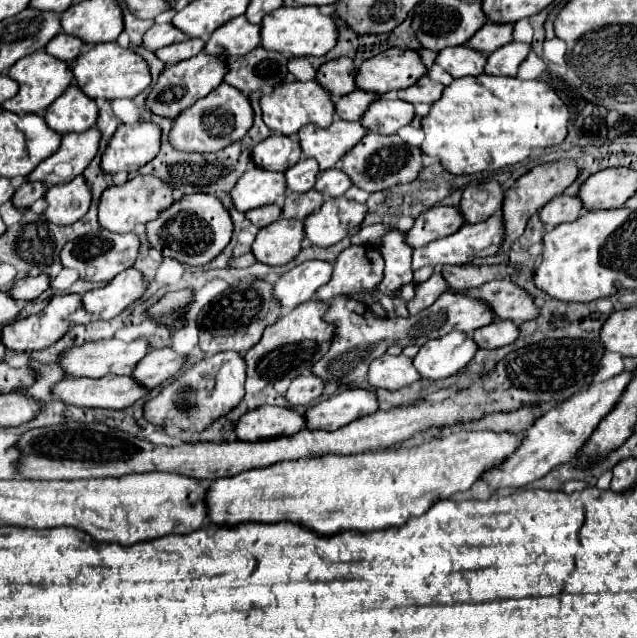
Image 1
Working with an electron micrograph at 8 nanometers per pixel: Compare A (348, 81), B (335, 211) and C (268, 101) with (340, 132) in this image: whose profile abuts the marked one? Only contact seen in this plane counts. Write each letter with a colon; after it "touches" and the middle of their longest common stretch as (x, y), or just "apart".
A: apart
B: apart
C: touches (315, 125)

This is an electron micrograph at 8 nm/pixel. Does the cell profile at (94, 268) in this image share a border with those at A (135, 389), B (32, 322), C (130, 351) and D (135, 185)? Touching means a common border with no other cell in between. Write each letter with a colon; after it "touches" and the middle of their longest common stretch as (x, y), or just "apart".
A: apart
B: apart
C: apart
D: touches (114, 231)

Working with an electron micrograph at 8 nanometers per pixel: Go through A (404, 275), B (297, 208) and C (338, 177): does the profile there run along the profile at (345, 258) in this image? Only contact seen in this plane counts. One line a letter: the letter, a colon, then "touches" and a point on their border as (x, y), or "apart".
A: touches (383, 265)
B: apart
C: apart

